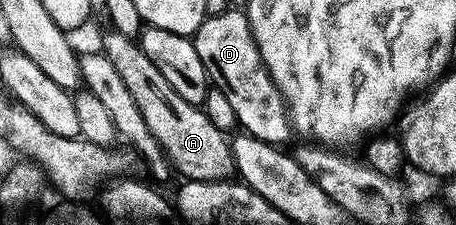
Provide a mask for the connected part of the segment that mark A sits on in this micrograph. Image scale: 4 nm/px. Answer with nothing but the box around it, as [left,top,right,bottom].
[100,30,235,181]

